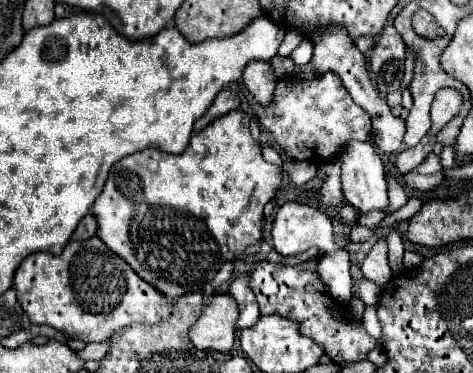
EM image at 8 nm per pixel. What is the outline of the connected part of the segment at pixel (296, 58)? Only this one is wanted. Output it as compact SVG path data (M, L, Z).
M303 39L299 47L291 53L291 59L295 65L307 65L311 61L311 55L313 55L313 43L309 39Z

